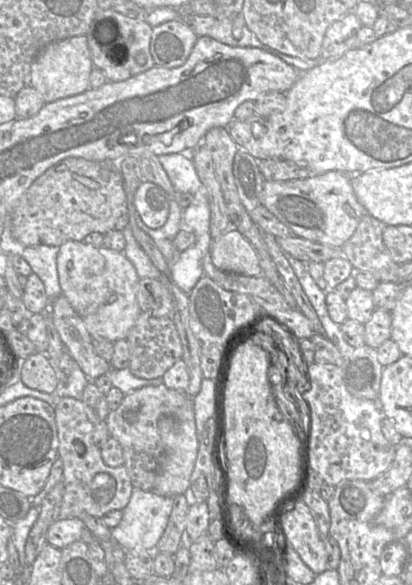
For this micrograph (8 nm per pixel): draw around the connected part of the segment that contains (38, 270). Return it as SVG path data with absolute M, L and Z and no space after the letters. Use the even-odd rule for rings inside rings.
M37 245L30 247L23 247L20 249L19 254L28 262L34 274L36 274L40 280L43 282L46 294L49 298L49 308L50 303L62 294L61 287L59 283L58 271L57 271L57 255L60 246L48 246L48 245Z

